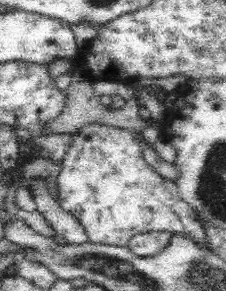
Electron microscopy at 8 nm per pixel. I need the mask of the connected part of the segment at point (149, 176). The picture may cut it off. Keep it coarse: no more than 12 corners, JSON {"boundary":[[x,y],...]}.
{"boundary":[[132,131],[74,133],[58,203],[94,245],[168,232],[208,246]]}

